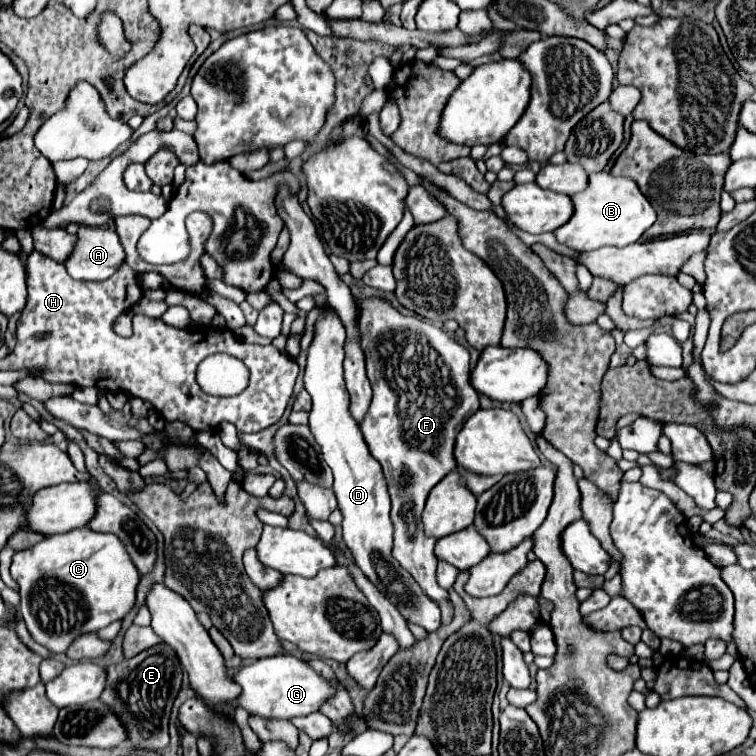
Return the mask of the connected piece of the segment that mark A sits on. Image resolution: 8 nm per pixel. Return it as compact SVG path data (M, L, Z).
M80 226L76 250L64 262L68 274L78 280L106 280L122 264L126 264L126 254L118 234L90 226Z

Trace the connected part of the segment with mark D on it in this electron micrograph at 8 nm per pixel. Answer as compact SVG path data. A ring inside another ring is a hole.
M314 294L312 298L316 302L314 308L320 310L320 316L318 316L318 320L314 324L314 338L312 338L312 344L308 348L308 362L306 362L304 384L306 384L308 394L312 396L312 402L314 402L314 406L310 410L310 430L312 430L314 438L316 438L316 442L322 448L324 462L334 472L334 492L336 492L336 498L338 498L338 508L342 510L342 516L344 516L344 522L342 522L344 544L352 552L356 566L380 590L380 594L384 594L400 610L400 614L404 616L406 622L418 624L426 632L436 632L440 628L440 624L442 624L440 622L440 608L438 608L438 604L434 600L430 600L422 592L422 588L416 584L416 580L392 556L390 496L388 496L388 490L386 490L386 482L384 482L380 464L368 452L368 446L364 442L364 436L360 432L360 426L350 416L350 410L348 410L348 392L346 392L346 386L344 386L344 342L346 342L346 328L342 326L342 320L336 316L336 312L332 312L332 308L328 306L326 294Z

